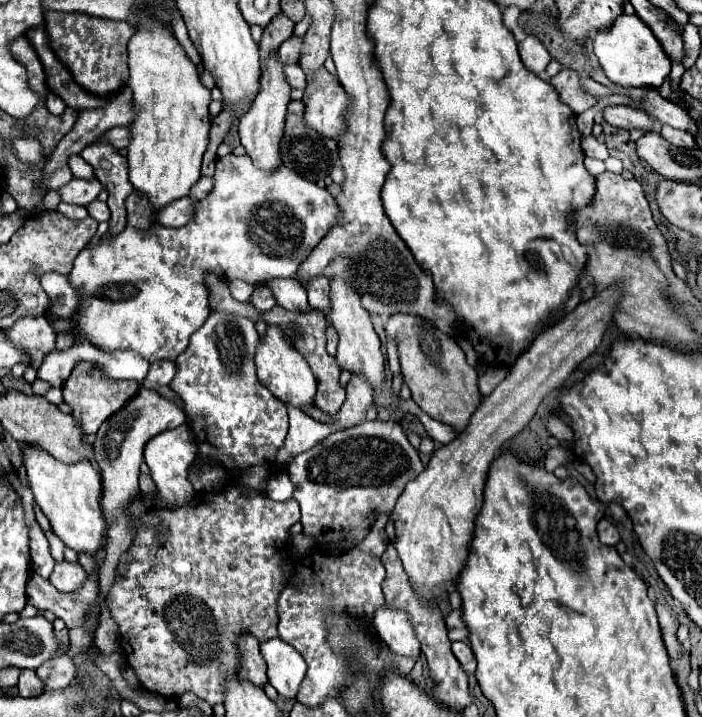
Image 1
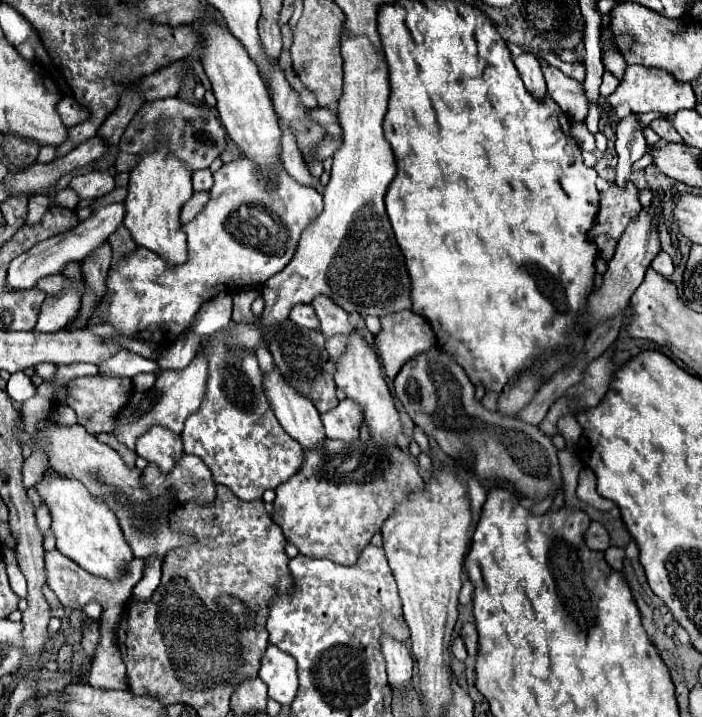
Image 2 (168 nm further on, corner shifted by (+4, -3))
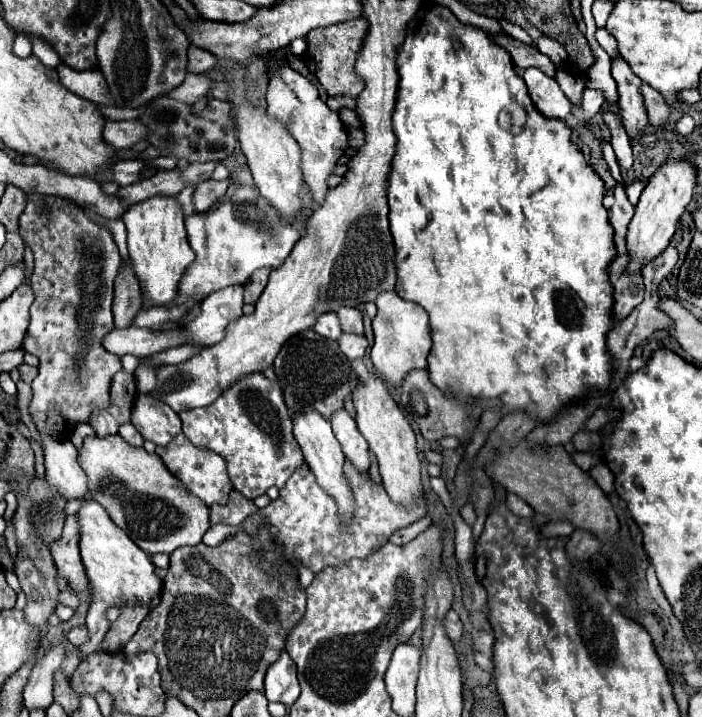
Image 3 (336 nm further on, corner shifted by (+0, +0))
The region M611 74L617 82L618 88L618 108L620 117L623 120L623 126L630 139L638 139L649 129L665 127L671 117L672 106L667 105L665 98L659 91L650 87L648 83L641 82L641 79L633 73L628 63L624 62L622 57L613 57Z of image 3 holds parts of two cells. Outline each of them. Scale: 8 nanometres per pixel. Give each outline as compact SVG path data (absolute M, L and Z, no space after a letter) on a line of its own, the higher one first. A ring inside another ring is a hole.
M613 57L611 74L617 82L618 108L623 126L630 139L638 139L647 133L651 126L641 93L641 79L633 73L622 57Z
M642 82L641 93L643 94L651 129L665 127L669 123L672 106L667 105L663 95L650 87L648 83Z

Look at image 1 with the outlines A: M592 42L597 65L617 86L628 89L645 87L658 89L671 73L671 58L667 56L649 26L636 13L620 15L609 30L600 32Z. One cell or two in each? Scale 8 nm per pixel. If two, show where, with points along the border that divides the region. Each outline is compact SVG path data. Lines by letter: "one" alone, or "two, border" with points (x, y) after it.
A: one

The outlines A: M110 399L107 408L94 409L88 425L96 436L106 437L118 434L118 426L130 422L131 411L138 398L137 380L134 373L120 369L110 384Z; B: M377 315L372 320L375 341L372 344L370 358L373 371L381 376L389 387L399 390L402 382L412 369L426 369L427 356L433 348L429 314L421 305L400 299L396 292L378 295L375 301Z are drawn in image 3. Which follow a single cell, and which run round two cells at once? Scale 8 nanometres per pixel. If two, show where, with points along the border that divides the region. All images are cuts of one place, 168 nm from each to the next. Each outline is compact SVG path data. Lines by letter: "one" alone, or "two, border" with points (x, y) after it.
A: one
B: one

